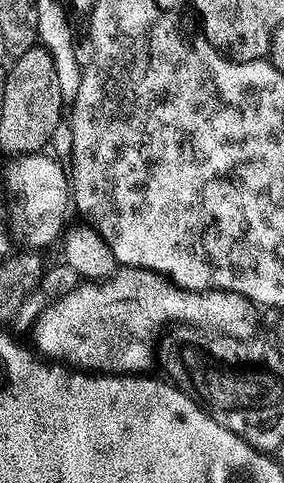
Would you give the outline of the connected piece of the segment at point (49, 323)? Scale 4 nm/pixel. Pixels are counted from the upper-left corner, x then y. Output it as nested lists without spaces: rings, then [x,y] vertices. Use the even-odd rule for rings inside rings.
[[[125,266],[117,269],[116,273],[103,280],[84,280],[81,281],[78,288],[74,288],[74,292],[69,292],[67,296],[49,301],[42,313],[31,323],[32,330],[31,345],[41,350],[39,353],[48,360],[60,360],[56,358],[64,358],[63,365],[71,368],[76,372],[91,372],[95,374],[139,374],[143,375],[152,366],[152,361],[156,362],[158,358],[158,339],[165,333],[166,328],[173,324],[183,324],[188,328],[204,328],[200,326],[209,326],[209,331],[215,332],[217,335],[226,338],[242,338],[252,340],[257,337],[256,328],[258,329],[258,307],[255,302],[251,302],[246,296],[242,296],[238,292],[226,292],[225,290],[183,290],[182,287],[176,286],[170,279],[165,278],[163,274],[156,274],[152,270],[136,270],[132,266]]]

